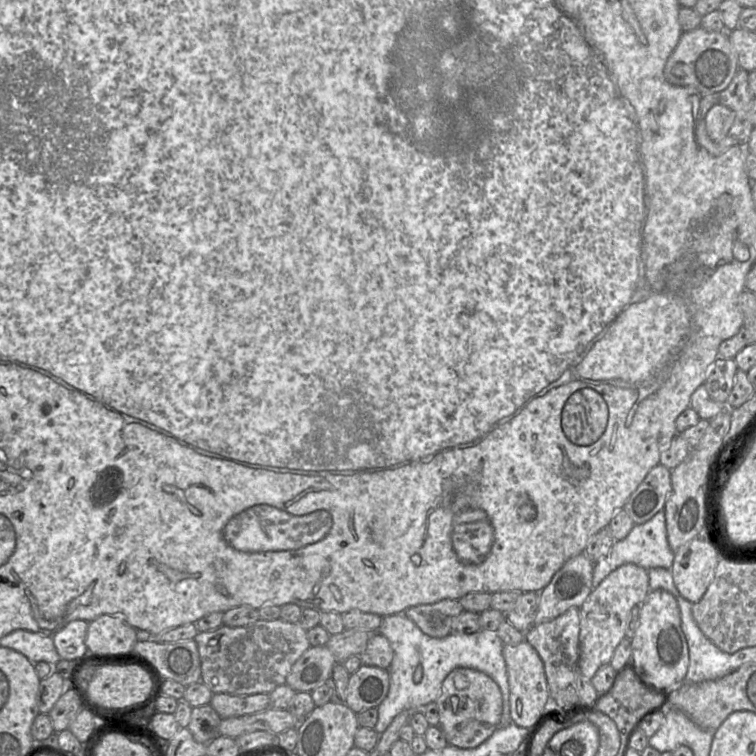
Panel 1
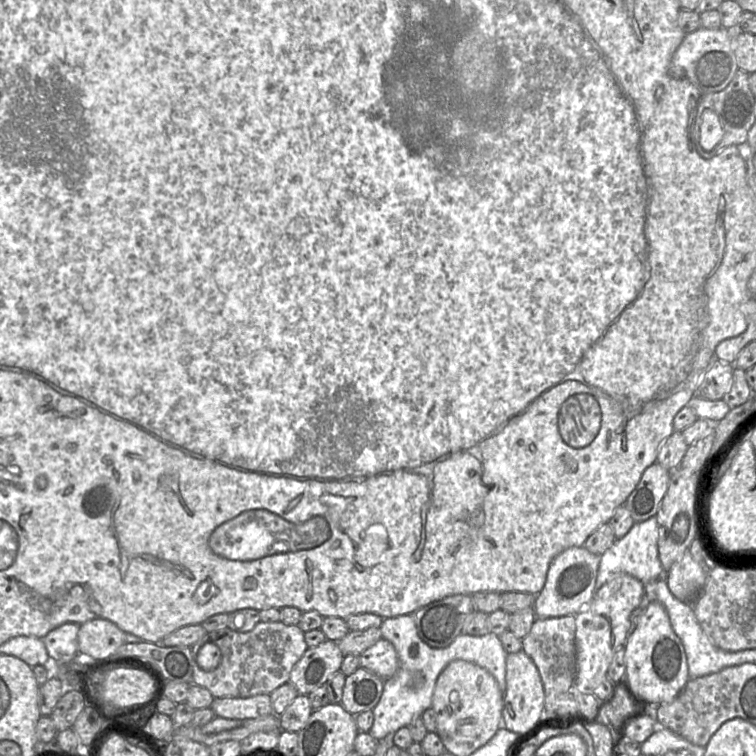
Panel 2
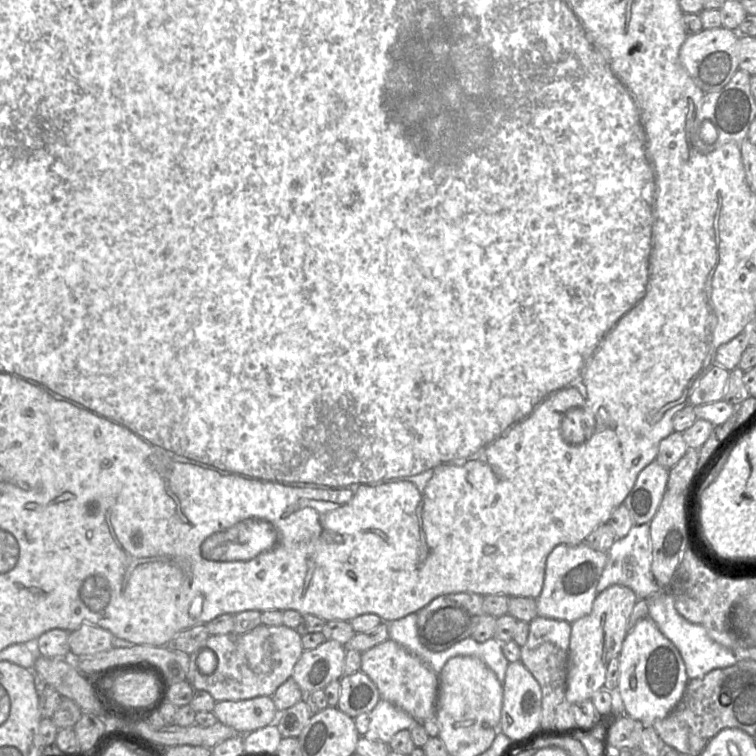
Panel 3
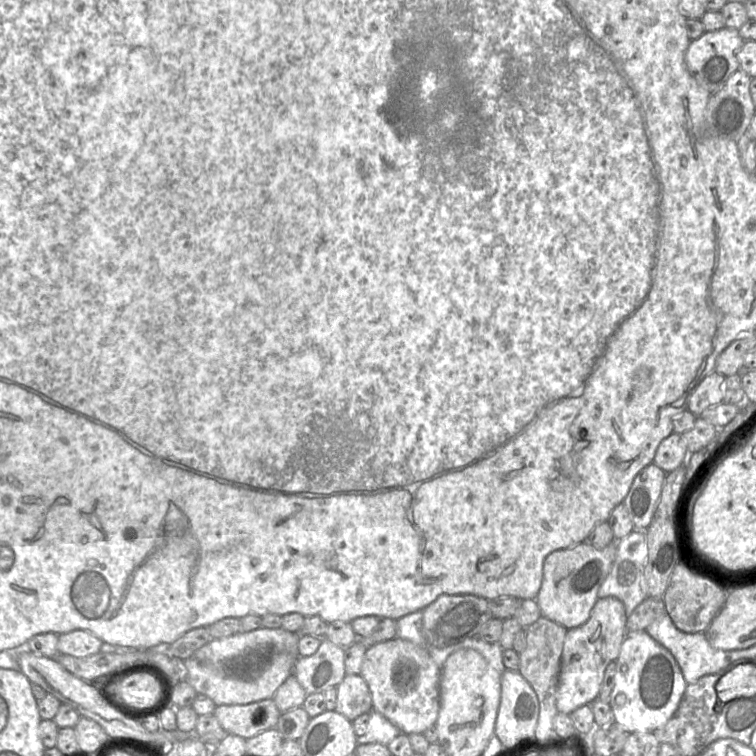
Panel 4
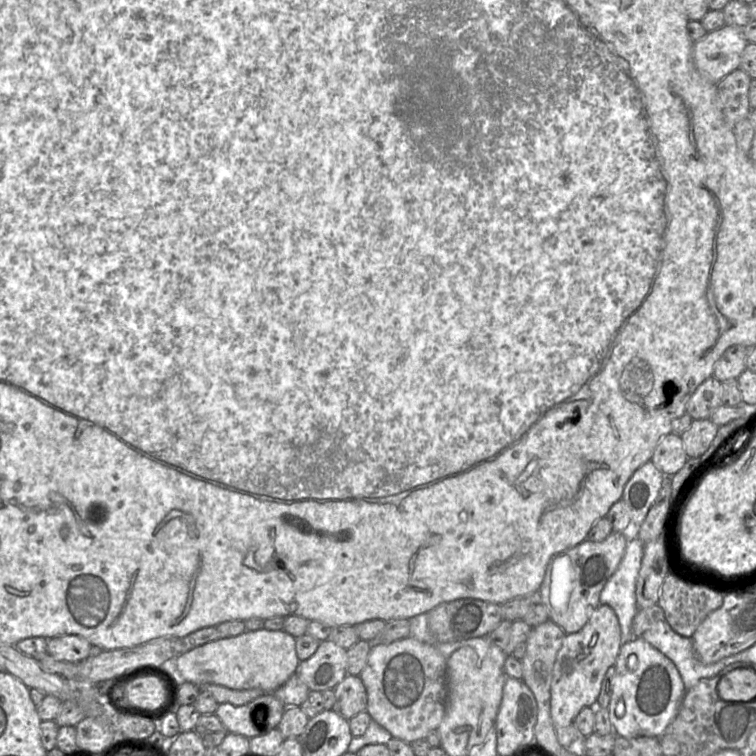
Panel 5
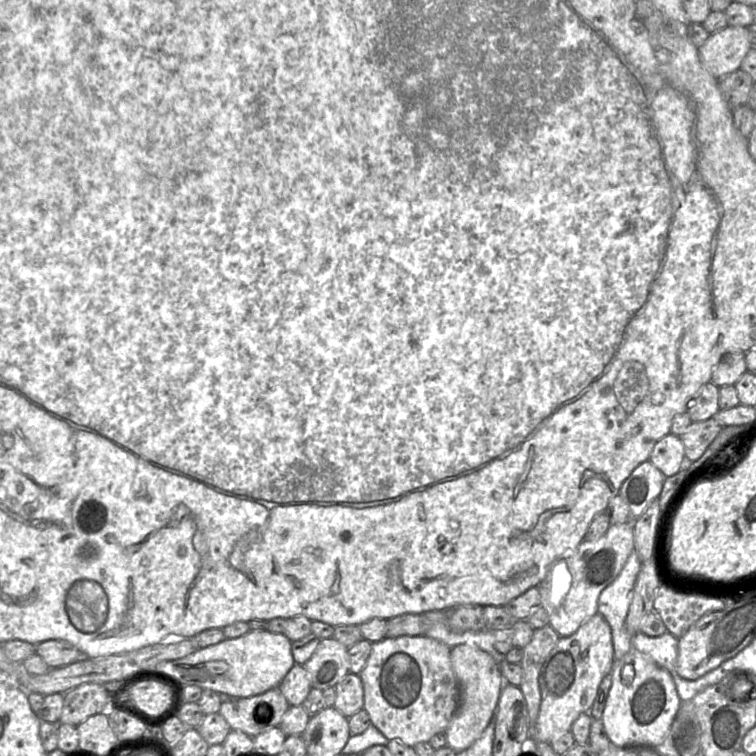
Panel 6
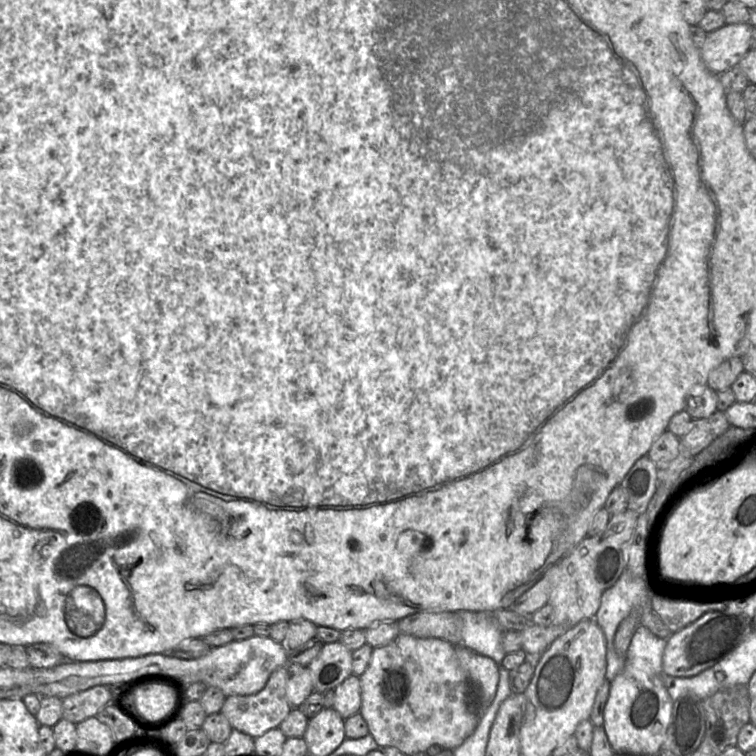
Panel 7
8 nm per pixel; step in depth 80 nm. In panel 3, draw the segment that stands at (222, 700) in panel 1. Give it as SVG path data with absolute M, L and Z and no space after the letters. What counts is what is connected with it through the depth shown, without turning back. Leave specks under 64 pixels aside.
M269 696L239 701L216 702L213 714L218 721L246 735L275 722L278 711Z

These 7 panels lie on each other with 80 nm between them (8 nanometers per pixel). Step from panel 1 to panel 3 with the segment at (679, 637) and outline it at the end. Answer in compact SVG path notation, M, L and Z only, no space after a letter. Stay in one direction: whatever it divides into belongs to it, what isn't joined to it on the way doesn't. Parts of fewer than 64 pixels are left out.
M644 617L626 634L618 657L617 690L624 714L641 721L644 726L651 726L656 719L665 717L675 707L688 683L680 652L650 617Z

